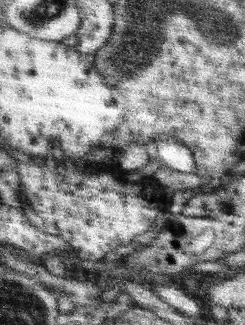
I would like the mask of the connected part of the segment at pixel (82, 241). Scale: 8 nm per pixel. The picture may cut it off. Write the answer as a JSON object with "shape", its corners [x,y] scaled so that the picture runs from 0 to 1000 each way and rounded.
{"shape":[[[86,480],[73,508],[94,646],[122,662],[127,683],[184,717],[282,745],[331,797],[400,803],[469,791],[486,757],[616,714],[645,689],[657,646],[686,655],[698,634],[686,582],[624,542],[555,563],[510,560],[494,591],[494,548],[437,523],[278,529],[253,523],[249,505],[118,498],[118,480]]]}

